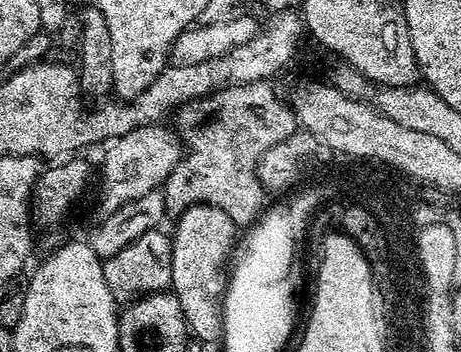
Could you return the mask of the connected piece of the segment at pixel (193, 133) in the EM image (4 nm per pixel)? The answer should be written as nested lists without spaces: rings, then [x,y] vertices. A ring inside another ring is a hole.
[[[259,77],[250,83],[224,87],[177,108],[173,126],[184,144],[184,154],[164,184],[165,210],[170,215],[178,217],[191,207],[209,205],[224,209],[242,229],[261,216],[268,191],[258,179],[258,163],[273,146],[296,131],[293,106],[286,104],[266,81]]]

